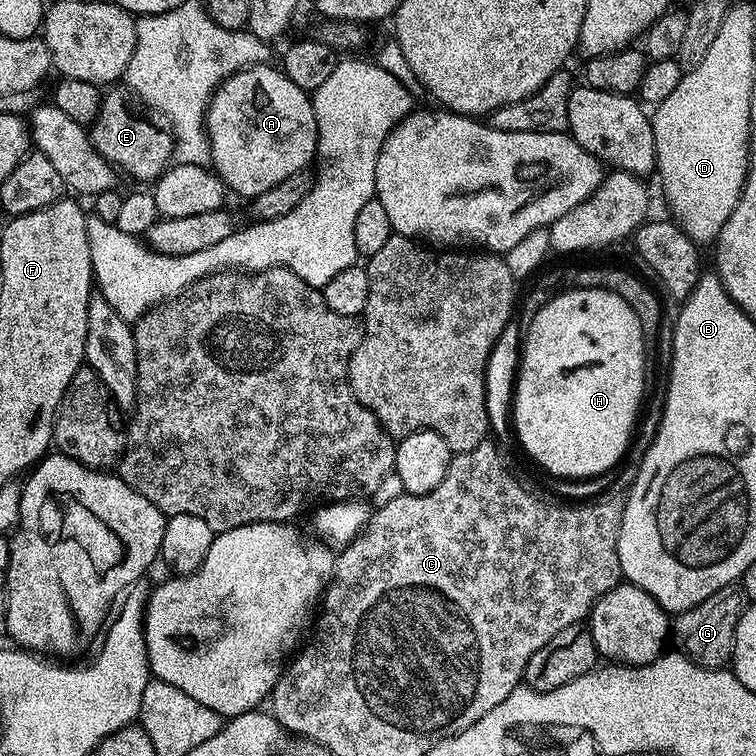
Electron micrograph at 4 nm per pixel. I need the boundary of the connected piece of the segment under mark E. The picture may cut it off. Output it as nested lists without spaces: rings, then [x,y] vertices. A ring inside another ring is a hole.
[[[124,86],[109,87],[101,95],[100,109],[90,125],[90,135],[98,154],[102,154],[113,168],[136,180],[155,182],[173,159],[173,136],[170,131],[151,124],[143,111],[135,92]]]

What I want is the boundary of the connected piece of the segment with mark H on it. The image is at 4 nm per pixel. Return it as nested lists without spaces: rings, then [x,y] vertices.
[[[570,288],[562,292],[556,293],[554,298],[550,298],[542,306],[542,310],[538,310],[534,314],[534,322],[530,322],[530,326],[526,329],[522,336],[522,351],[519,357],[518,375],[515,379],[514,391],[514,430],[516,426],[516,436],[520,439],[520,444],[524,447],[524,452],[537,464],[540,468],[545,468],[552,476],[561,476],[564,480],[588,480],[591,476],[600,476],[603,472],[608,472],[620,459],[624,456],[624,451],[628,448],[628,439],[632,436],[632,427],[636,424],[636,411],[640,408],[640,399],[644,396],[644,355],[646,349],[644,347],[644,339],[642,338],[642,326],[638,322],[638,314],[634,314],[634,310],[630,310],[630,302],[626,302],[626,298],[618,298],[618,294],[614,294],[609,288]]]

